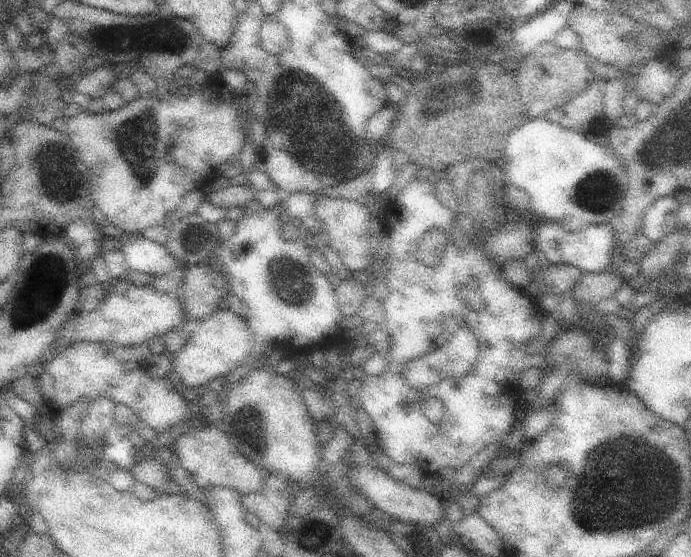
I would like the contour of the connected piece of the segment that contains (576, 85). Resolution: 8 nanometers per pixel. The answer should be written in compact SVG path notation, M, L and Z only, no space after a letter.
M541 42L533 48L533 52L519 60L519 68L515 72L519 96L525 104L527 120L545 118L549 112L561 108L567 104L573 96L587 90L587 86L593 82L593 78L599 74L595 68L591 68L591 56L585 50L563 50L557 48L555 42Z

